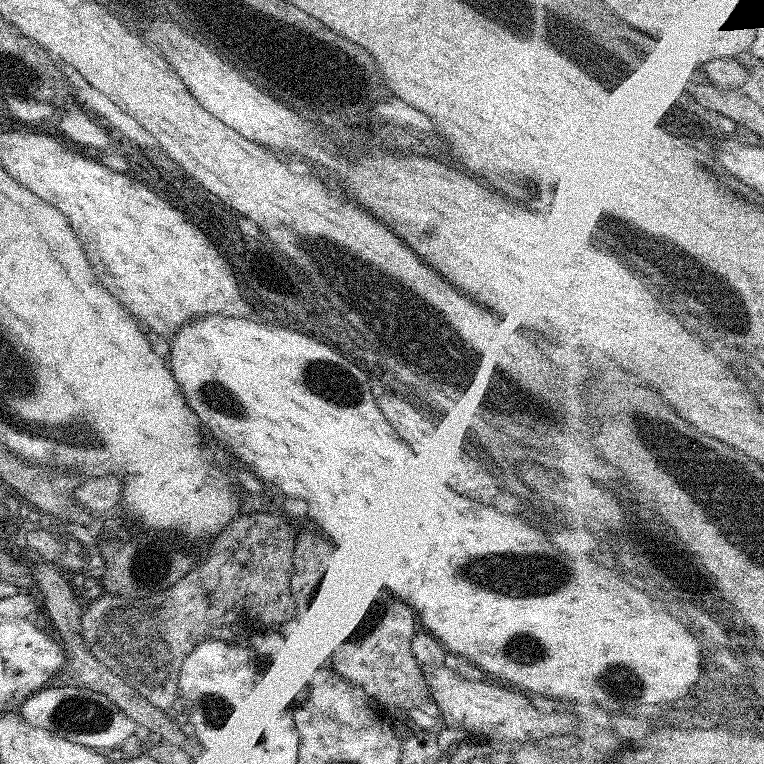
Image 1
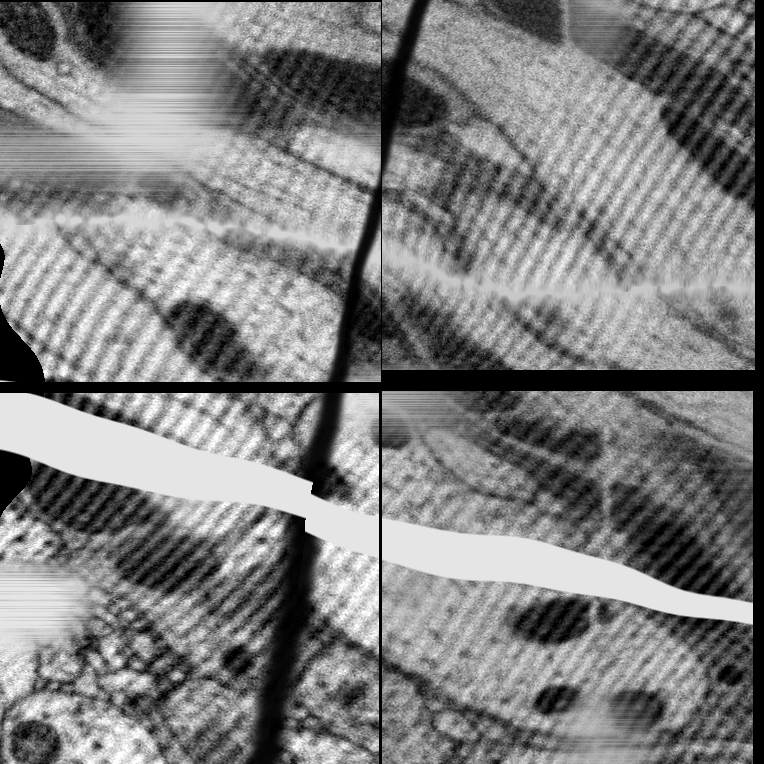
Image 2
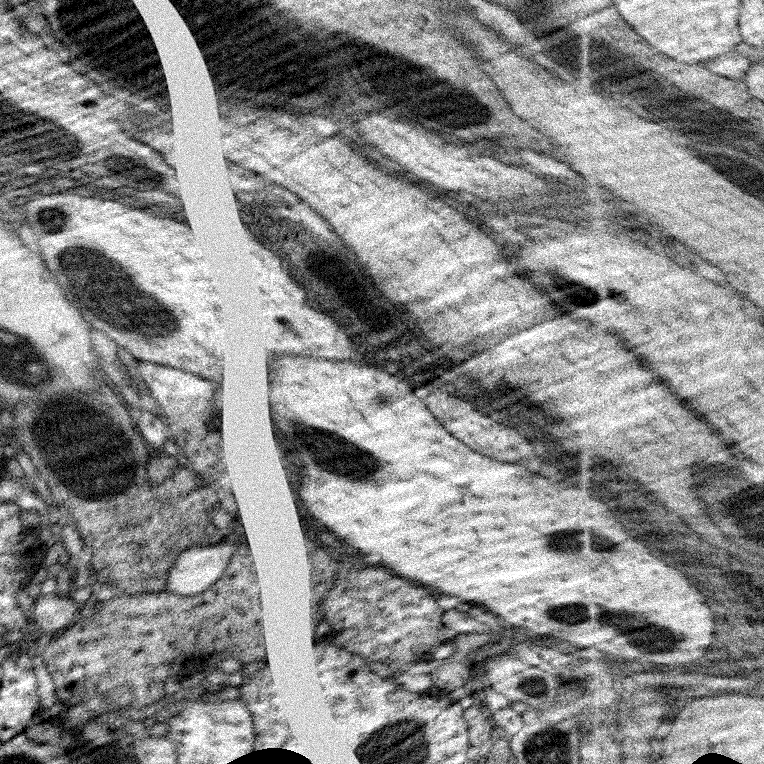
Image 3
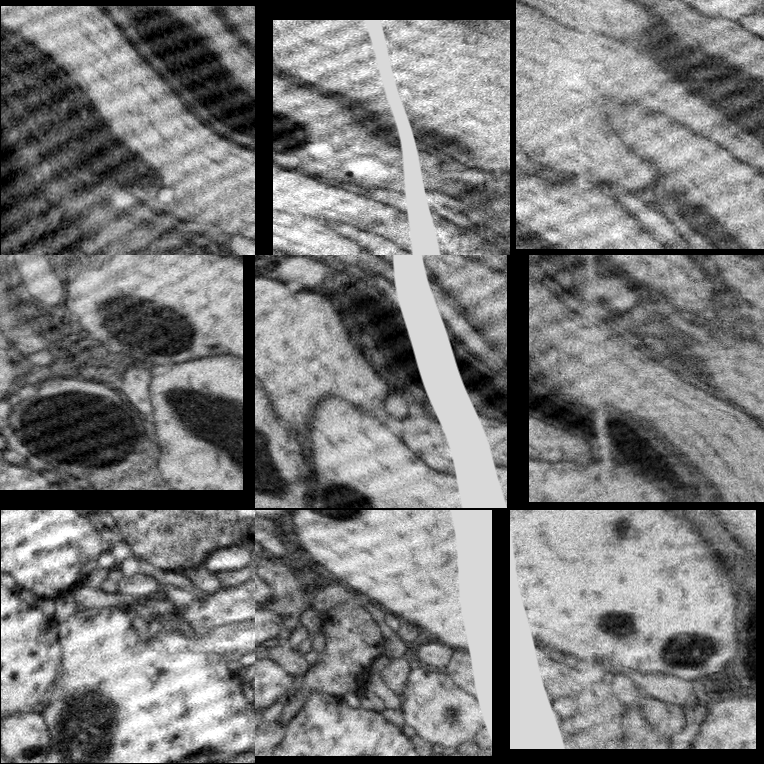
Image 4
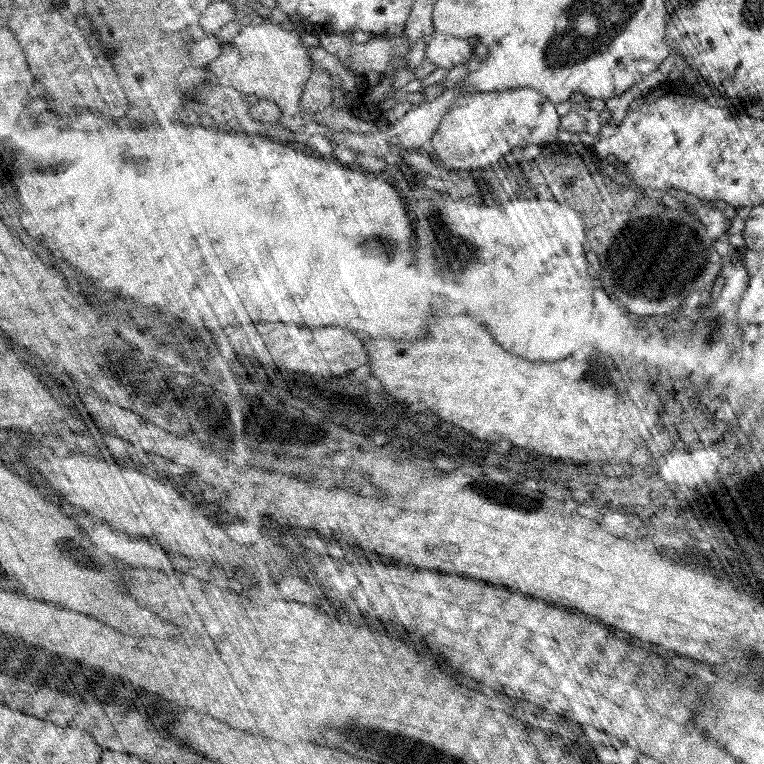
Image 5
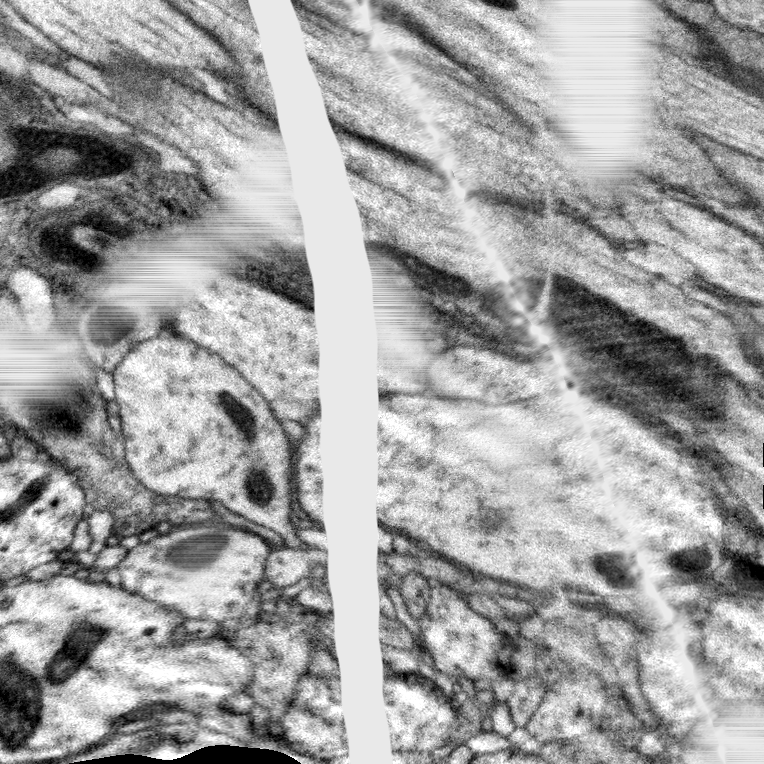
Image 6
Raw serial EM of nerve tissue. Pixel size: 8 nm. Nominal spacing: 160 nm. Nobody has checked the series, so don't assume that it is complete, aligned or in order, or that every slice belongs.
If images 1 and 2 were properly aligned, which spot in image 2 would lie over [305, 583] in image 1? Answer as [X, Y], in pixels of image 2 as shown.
[324, 682]

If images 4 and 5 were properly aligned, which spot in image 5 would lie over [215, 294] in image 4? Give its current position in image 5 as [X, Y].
[567, 423]

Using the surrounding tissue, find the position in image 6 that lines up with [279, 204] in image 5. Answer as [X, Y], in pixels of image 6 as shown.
[444, 507]

